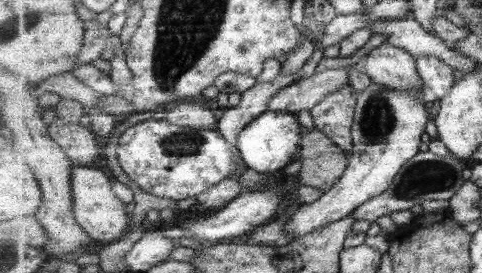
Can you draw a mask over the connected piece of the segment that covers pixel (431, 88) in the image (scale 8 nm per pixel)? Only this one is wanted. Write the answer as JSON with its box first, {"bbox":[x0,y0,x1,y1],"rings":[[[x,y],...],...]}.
{"bbox":[417,57,457,100],"rings":[[[418,57],[417,70],[425,82],[423,84],[428,96],[432,100],[442,99],[450,94],[457,84],[454,70],[448,64],[442,63],[438,57]]]}

